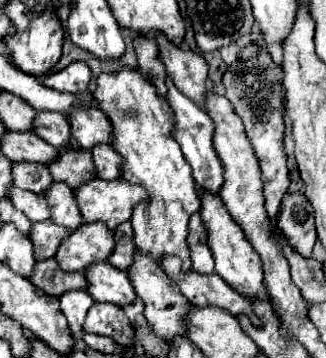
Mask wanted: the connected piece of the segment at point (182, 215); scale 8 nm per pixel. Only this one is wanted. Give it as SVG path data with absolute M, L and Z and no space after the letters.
M124 68L118 74L100 74L98 76L98 88L92 92L96 100L100 100L100 110L108 114L116 128L116 140L112 140L112 148L120 152L124 158L122 164L122 176L130 184L142 184L150 194L150 204L140 204L136 212L132 214L132 228L134 228L134 244L140 254L152 256L156 262L162 260L162 256L178 256L184 262L184 270L192 270L190 260L190 248L186 242L188 236L188 218L200 210L200 194L196 190L196 182L192 180L192 172L188 168L188 162L182 156L180 144L172 138L172 126L174 126L174 114L166 100L160 100L156 96L156 88L144 78L142 72Z

